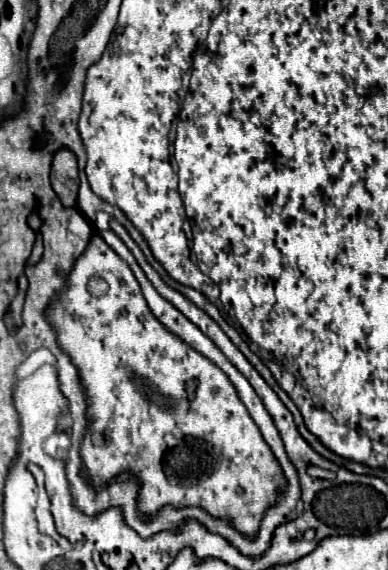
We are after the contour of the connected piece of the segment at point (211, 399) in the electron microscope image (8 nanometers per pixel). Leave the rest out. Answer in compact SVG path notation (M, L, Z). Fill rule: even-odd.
M100 236L90 240L84 254L72 266L64 292L58 292L46 306L44 316L56 332L62 352L66 352L78 368L80 384L88 400L86 416L90 426L80 444L82 478L88 486L104 488L114 482L116 476L132 474L138 480L136 502L144 520L152 518L168 504L174 508L198 506L212 514L212 518L228 520L242 536L256 538L266 510L278 504L278 492L286 486L280 464L272 458L272 450L268 450L258 426L252 422L248 410L244 410L228 376L218 366L212 366L198 350L192 350L182 338L172 334L150 312L132 270ZM90 276L110 282L106 296L94 298L88 294L86 284ZM112 440L124 440L124 444L116 446Z

